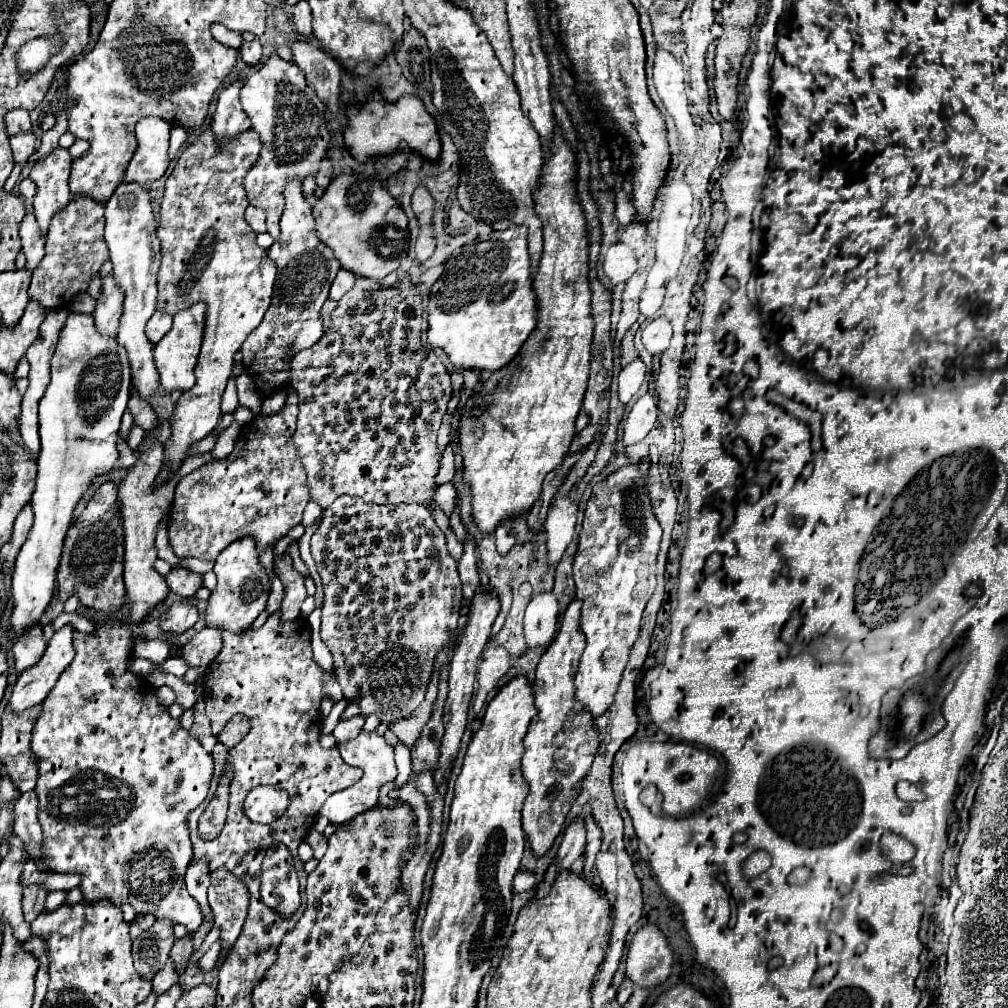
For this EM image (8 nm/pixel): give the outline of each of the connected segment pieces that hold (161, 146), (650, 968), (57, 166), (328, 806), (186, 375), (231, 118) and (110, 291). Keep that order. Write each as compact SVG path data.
M142 118L136 124L138 148L128 164L124 180L148 186L164 176L170 164L168 140L172 126L172 122L162 118Z
M642 926L630 944L626 958L626 976L640 988L662 984L672 970L672 950L664 934L654 926Z
M54 148L50 154L34 162L30 170L30 180L36 184L34 196L34 214L38 220L40 230L46 234L54 212L70 200L68 190L68 176L70 176L72 156L66 148Z
M360 732L354 740L338 744L338 750L340 750L340 756L344 758L344 762L362 768L364 776L354 786L330 796L324 802L324 806L320 810L320 816L326 816L334 824L346 824L346 822L354 820L356 816L380 806L378 804L380 788L386 782L392 782L396 778L396 764L394 764L394 748L384 740L384 736L378 736L376 732Z
M196 302L194 306L182 310L174 316L174 324L172 324L170 332L164 334L164 338L154 346L154 362L156 362L158 374L160 374L160 384L164 390L186 392L194 386L194 382L196 382L194 366L198 360L198 352L200 352L200 344L202 344L202 336L204 336L204 320L206 320L206 304Z
M238 78L220 92L216 114L212 118L212 130L218 140L234 138L250 128L250 118L246 116L240 104L242 86L244 86L244 78Z
M112 274L102 280L102 292L100 292L96 302L98 304L96 304L96 310L94 310L94 320L96 320L98 332L116 334L118 320L122 316L124 292L118 288Z

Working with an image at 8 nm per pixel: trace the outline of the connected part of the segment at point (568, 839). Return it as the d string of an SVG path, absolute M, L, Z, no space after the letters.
M574 820L564 834L564 840L558 848L556 854L556 872L568 872L574 864L576 858L580 858L580 854L584 852L584 844L586 844L586 828L582 820Z

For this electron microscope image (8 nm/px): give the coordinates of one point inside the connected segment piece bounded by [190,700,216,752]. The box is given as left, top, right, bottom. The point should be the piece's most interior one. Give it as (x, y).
(201, 729)

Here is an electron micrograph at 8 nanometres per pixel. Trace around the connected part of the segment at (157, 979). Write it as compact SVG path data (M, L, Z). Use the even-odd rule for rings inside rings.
M168 958L168 962L158 970L158 974L152 978L152 986L154 992L160 996L164 994L168 988L172 988L174 984L178 984L178 970L172 958Z

